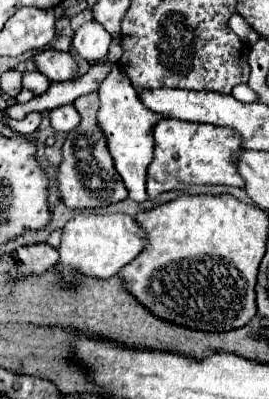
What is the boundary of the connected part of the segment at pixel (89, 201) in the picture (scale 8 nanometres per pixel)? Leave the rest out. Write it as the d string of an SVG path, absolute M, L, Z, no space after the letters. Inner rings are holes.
M97 91L77 97L73 105L81 115L81 123L67 135L67 141L63 145L63 163L59 165L61 201L69 209L97 209L127 199L125 185L121 183L121 177L113 167L113 157L105 147L105 135L101 135L101 127L97 127L97 107L101 105ZM93 179L99 179L99 185L95 189Z

